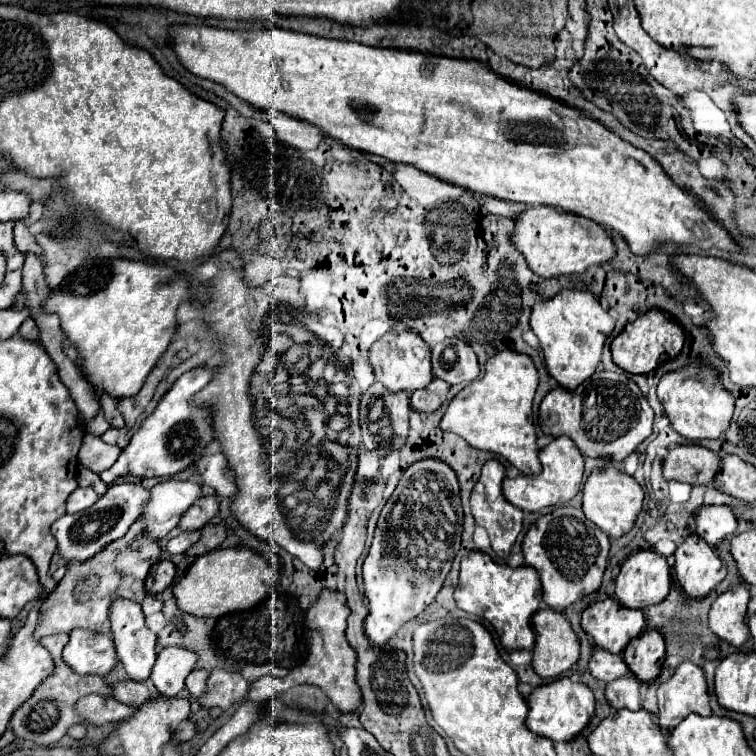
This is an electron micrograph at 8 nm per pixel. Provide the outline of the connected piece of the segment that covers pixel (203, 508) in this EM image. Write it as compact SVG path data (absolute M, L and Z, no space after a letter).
M203 496L197 504L193 504L179 522L179 528L185 532L201 530L213 516L219 512L219 498L217 496Z

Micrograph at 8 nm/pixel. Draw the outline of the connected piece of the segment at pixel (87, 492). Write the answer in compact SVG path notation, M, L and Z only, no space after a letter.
M77 488L77 490L71 492L71 496L67 498L67 512L69 512L69 514L81 512L81 510L85 510L85 508L91 508L97 500L99 500L99 496L97 496L91 488Z

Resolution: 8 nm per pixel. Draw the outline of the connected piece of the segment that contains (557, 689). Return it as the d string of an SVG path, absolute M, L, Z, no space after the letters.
M559 678L549 684L537 686L531 696L527 698L529 704L529 716L527 716L527 728L531 732L537 732L539 736L551 738L553 742L561 740L573 740L591 720L595 712L595 698L589 686L583 682L575 682L571 678Z

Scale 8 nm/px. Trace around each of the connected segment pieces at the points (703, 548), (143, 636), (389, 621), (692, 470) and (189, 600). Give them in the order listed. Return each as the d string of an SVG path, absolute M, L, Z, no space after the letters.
M691 534L675 550L673 570L677 582L689 598L703 598L725 578L725 562L717 556L711 544L705 544L701 536Z
M115 600L111 606L111 630L113 630L113 640L115 640L115 648L119 654L119 660L125 666L127 676L133 682L145 682L151 676L151 668L157 660L157 652L155 652L155 634L145 626L145 618L143 618L143 610L141 604L131 602L131 600Z
M451 558L445 562L445 566L439 572L431 570L395 570L391 578L383 578L383 570L377 568L375 564L365 564L363 566L363 578L365 578L365 596L369 602L369 616L365 620L365 634L375 646L385 646L389 638L401 628L401 622L405 624L407 620L419 616L437 596L441 590L445 576L449 572Z
M699 444L673 446L663 462L663 476L667 480L687 482L693 486L711 482L719 470L721 458Z
M227 548L213 550L209 554L199 556L187 574L173 586L173 594L177 606L193 616L223 616L229 612L249 610L257 602L261 602L277 580L277 572L267 564L267 560L245 548Z

